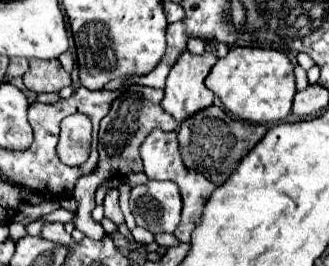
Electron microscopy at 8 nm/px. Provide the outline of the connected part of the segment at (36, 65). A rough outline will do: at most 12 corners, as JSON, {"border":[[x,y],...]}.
{"border":[[31,58],[23,82],[33,92],[59,92],[71,76],[59,60]]}

